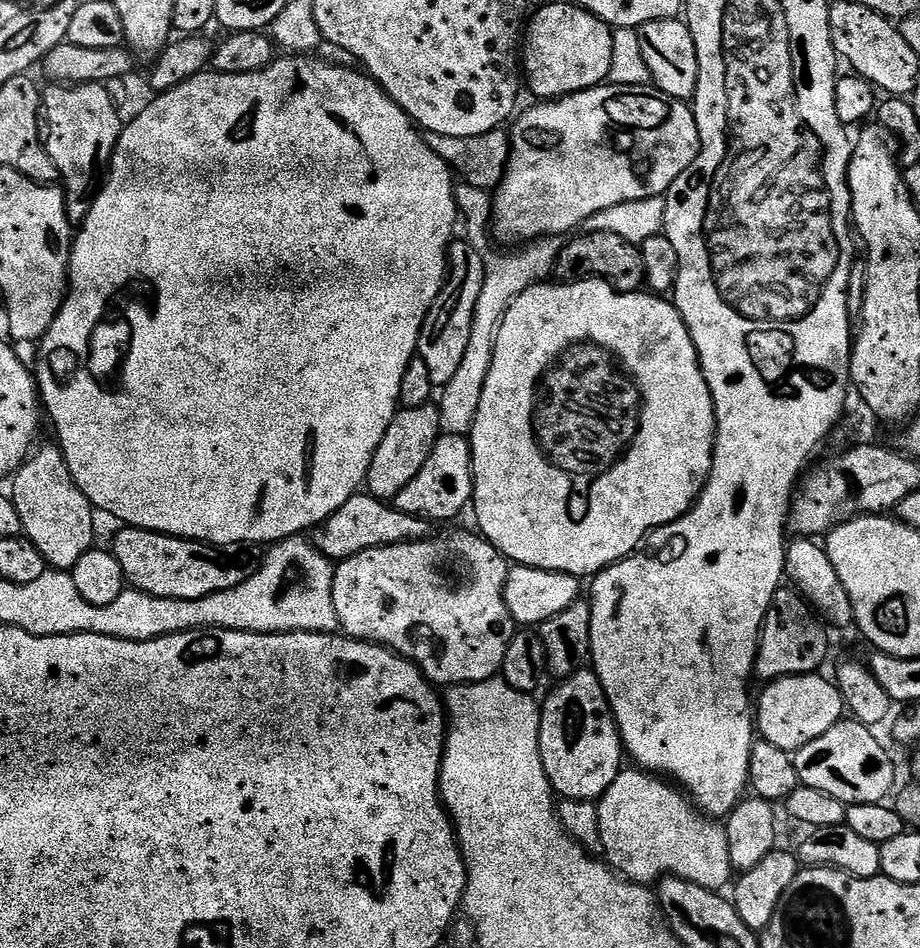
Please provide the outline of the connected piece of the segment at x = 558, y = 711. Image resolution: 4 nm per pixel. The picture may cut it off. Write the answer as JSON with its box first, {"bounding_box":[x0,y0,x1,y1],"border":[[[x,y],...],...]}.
{"bounding_box":[540,670,622,802],"border":[[[578,670],[573,676],[563,677],[557,683],[560,685],[549,694],[548,701],[543,701],[540,710],[540,753],[546,778],[552,783],[553,793],[557,797],[596,802],[606,794],[606,790],[610,790],[610,782],[614,782],[622,770],[622,741],[602,682],[595,671],[584,671]]]}

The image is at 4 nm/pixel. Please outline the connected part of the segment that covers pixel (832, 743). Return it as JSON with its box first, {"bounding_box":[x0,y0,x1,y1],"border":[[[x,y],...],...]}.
{"bounding_box":[794,718,897,806],"border":[[[841,718],[834,726],[830,726],[830,730],[826,730],[826,734],[822,734],[822,738],[806,742],[806,746],[794,754],[801,785],[831,794],[846,806],[885,803],[897,787],[896,764],[891,754],[884,749],[883,742],[872,732],[875,731],[859,720]]]}

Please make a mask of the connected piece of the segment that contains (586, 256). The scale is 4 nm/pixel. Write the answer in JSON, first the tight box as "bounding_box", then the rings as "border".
{"bounding_box":[554,231,645,292],"border":[[[585,231],[584,236],[580,235],[573,235],[567,241],[569,244],[565,243],[561,247],[554,269],[557,281],[571,282],[589,278],[607,280],[619,292],[638,292],[645,287],[644,263],[637,245],[626,242],[626,238],[618,238],[618,234]]]}

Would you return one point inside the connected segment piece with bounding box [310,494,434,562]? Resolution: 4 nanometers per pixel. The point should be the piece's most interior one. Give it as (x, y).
(364, 522)

